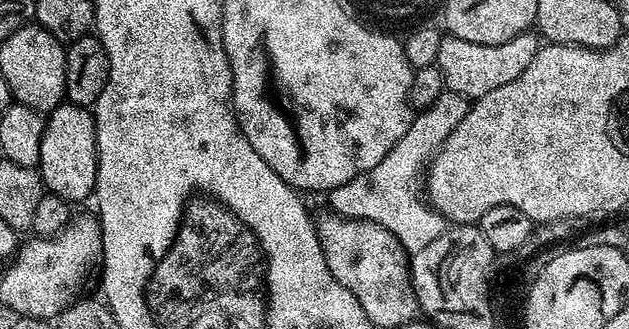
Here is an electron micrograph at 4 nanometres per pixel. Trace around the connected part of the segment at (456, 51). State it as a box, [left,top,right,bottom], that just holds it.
[435,33,540,101]

